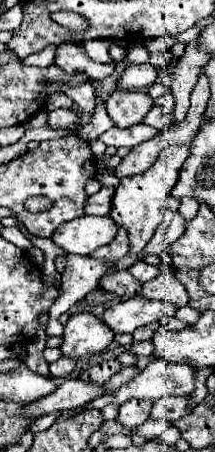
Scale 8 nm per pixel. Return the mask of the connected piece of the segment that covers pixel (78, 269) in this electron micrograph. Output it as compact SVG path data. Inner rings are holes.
M66 255L66 271L62 275L60 295L52 303L49 313L49 321L46 327L47 336L61 336L64 326L59 322L62 313L68 313L68 309L84 299L88 291L94 291L98 287L98 279L106 273L108 267L114 263L96 263L94 259L80 257L80 255Z

